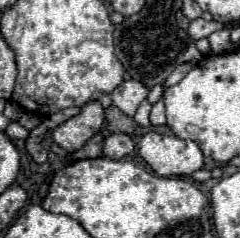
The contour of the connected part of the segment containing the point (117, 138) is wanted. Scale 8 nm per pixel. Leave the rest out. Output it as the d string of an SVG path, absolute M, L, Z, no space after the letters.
M112 133L112 135L104 137L102 151L110 159L124 159L126 155L130 155L134 151L132 137L126 133Z

